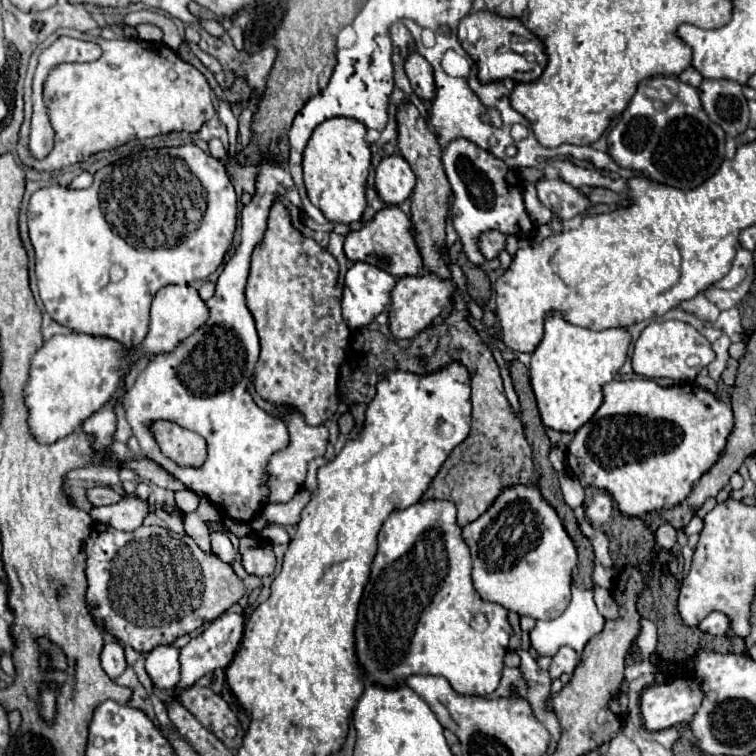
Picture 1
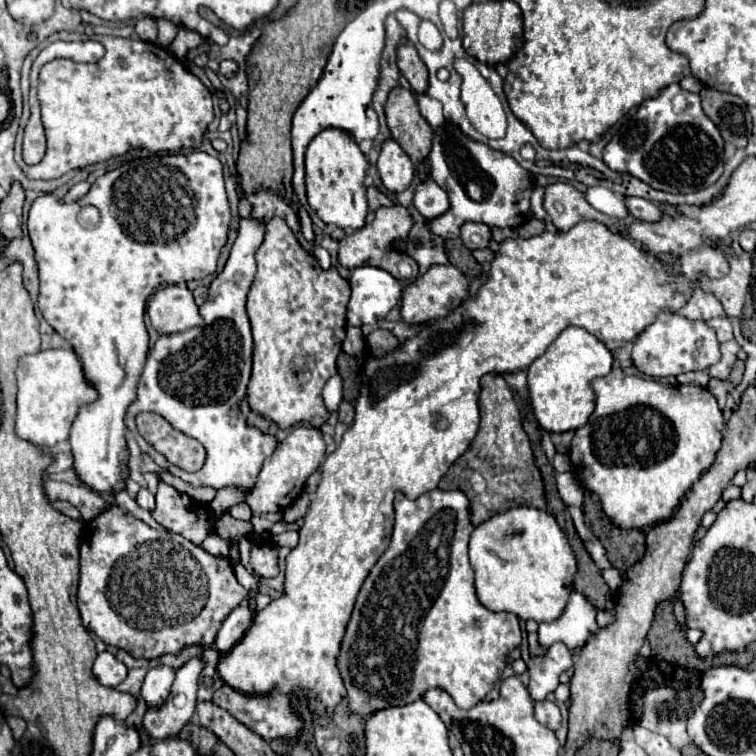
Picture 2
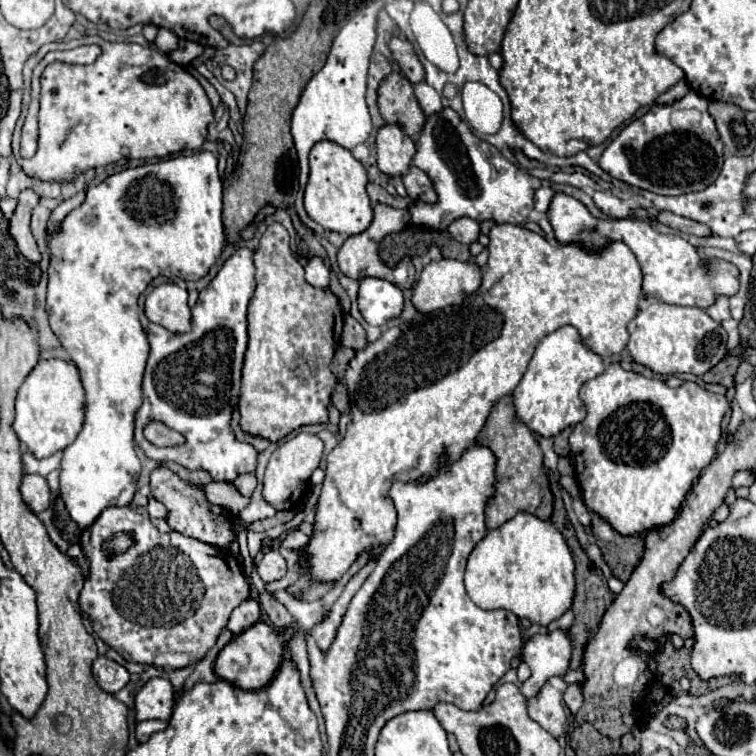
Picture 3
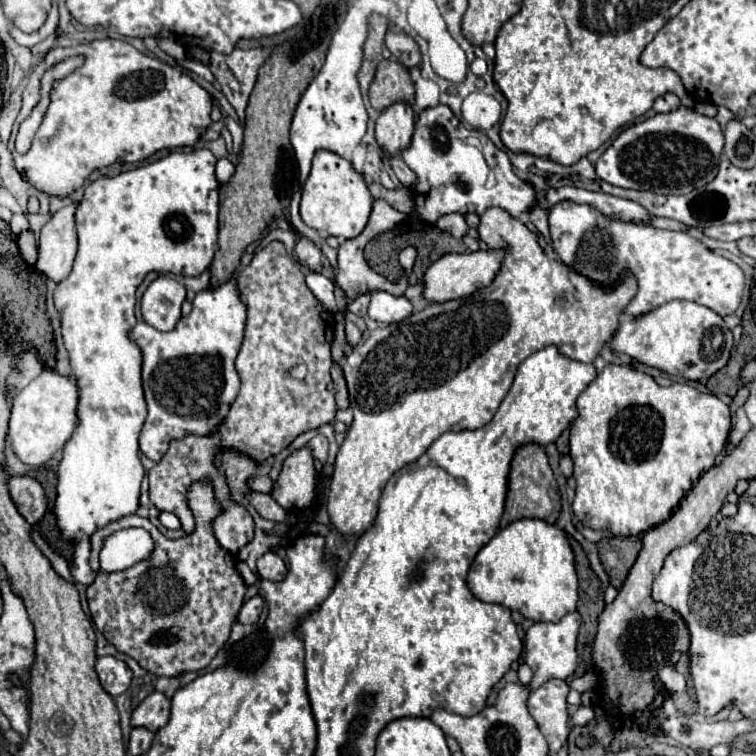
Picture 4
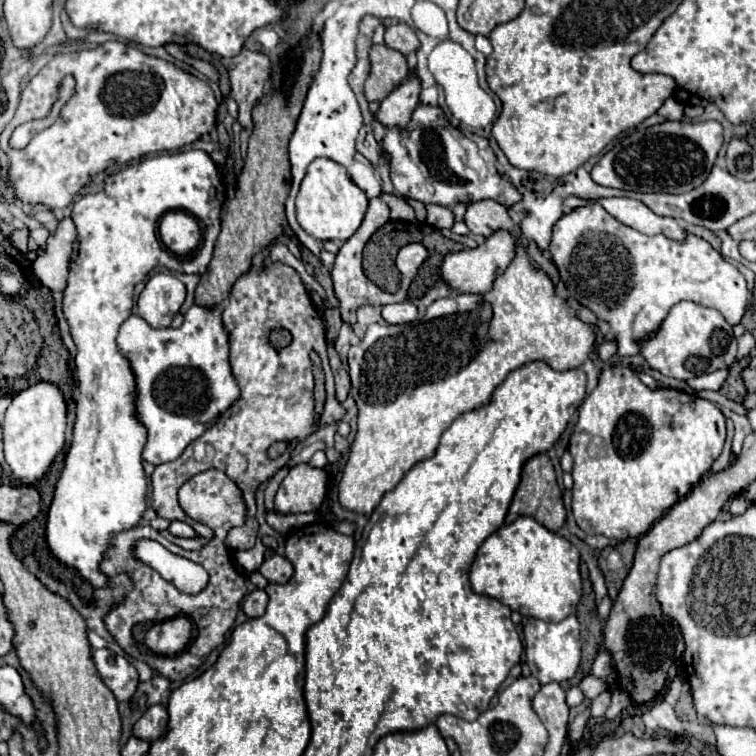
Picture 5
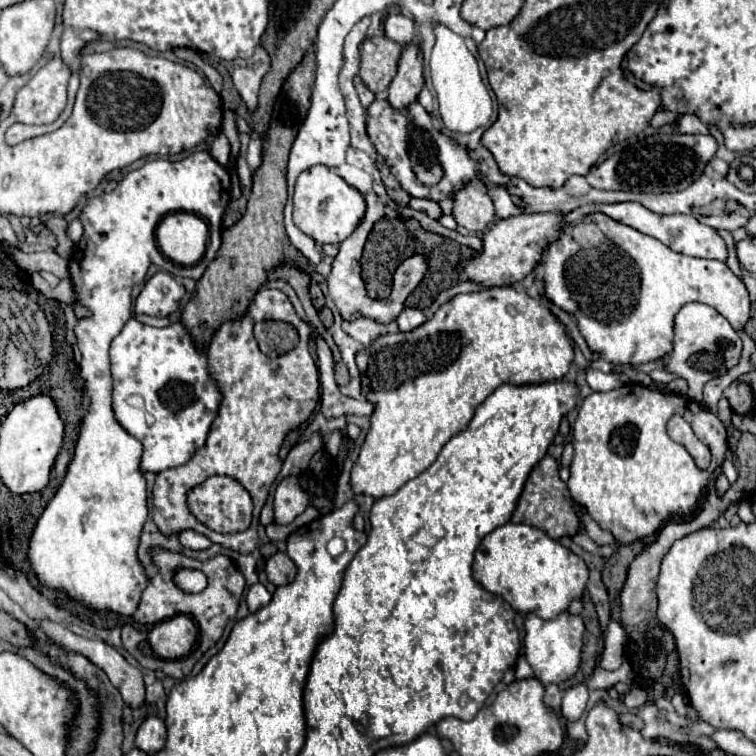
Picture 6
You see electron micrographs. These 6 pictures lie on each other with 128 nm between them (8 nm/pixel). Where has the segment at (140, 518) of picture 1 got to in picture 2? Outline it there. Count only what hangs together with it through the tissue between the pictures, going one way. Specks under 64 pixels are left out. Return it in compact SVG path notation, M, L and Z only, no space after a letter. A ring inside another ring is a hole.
M160 482L156 492L156 508L152 518L162 524L166 530L182 534L194 544L200 544L210 534L208 510L200 510L198 504L192 504L188 496L182 496L172 486ZM188 504L188 506L184 506Z

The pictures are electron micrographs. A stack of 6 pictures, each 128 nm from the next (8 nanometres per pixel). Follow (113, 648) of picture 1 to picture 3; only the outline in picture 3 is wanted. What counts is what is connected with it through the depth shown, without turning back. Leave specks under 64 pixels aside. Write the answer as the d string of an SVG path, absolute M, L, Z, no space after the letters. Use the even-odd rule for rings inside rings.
M98 656L92 664L92 674L98 682L98 686L104 690L104 692L118 692L120 688L126 686L130 674L124 666L120 666L118 662L106 658L106 656Z

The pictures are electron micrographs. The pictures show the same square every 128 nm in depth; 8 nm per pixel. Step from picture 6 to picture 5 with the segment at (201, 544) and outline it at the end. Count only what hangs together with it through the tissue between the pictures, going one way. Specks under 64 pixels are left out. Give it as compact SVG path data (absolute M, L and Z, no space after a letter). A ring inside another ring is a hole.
M172 520L168 530L170 530L170 534L174 534L174 536L184 536L184 538L196 536L196 532L194 532L186 522L180 522L180 520Z

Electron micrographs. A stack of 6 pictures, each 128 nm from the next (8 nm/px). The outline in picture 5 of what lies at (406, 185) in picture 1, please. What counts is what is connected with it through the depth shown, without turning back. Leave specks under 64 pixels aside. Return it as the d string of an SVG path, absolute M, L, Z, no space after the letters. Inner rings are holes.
M412 72L412 76L400 84L392 94L388 94L376 112L376 120L386 128L396 128L400 132L406 130L414 108L418 106L418 94L420 94L420 80Z

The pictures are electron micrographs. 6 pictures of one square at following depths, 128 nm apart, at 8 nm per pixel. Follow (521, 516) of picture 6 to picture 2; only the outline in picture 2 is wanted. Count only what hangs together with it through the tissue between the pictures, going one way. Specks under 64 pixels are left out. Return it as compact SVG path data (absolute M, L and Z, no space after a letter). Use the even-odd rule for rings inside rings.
M486 374L480 378L480 430L476 438L470 442L468 450L450 466L450 470L442 476L438 488L440 490L462 490L470 500L470 522L472 526L482 524L490 516L508 510L510 506L526 504L534 508L544 508L544 484L540 472L534 464L532 444L528 434L522 428L520 408L514 402L514 396L500 374ZM484 470L486 490L476 492L472 486L472 476Z

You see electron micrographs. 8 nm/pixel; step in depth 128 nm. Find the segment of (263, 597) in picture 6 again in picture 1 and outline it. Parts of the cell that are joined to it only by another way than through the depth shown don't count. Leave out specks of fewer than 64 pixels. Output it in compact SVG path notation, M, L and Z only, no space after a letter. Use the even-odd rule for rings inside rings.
M224 612L220 618L216 618L214 622L208 624L208 628L198 634L196 638L192 638L180 652L180 664L182 664L182 678L178 682L178 686L174 688L174 696L180 692L180 688L190 686L194 682L198 682L198 678L202 678L208 672L214 672L216 668L226 668L240 644L242 638L242 630L244 630L244 614L240 612Z

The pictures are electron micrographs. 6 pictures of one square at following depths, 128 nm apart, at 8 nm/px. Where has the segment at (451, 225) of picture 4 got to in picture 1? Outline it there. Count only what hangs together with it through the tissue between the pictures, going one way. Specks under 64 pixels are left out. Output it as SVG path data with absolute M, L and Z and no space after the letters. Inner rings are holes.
M486 232L480 238L480 250L486 256L486 260L494 260L498 258L498 254L506 248L506 236L502 232Z

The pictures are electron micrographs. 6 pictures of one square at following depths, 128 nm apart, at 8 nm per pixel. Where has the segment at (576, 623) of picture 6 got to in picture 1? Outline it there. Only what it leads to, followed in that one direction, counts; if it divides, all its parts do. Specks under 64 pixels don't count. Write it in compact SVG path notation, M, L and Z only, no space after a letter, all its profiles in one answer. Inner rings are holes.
M568 646L560 648L560 652L552 658L550 678L560 678L564 672L566 672L566 674L572 674L578 662L580 662L580 656L578 656L572 648L568 648Z

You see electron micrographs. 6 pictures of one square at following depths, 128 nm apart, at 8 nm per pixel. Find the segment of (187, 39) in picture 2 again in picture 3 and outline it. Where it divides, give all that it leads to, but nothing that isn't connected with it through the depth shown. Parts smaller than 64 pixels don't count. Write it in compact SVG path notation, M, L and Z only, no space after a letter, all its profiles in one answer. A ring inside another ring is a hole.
M180 39L178 48L170 54L170 58L172 58L176 64L186 66L186 64L190 64L194 58L198 58L198 56L203 53L203 50L203 46L197 42Z

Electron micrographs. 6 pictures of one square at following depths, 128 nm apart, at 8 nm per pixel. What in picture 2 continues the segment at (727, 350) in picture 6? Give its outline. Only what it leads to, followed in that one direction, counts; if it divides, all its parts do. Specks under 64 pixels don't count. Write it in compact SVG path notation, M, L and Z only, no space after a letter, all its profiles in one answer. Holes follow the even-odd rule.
M670 314L666 318L656 318L644 332L636 336L632 348L632 362L634 366L652 378L660 376L678 376L690 370L706 370L720 360L716 332L706 326L702 320L688 320L678 314ZM696 342L702 344L696 344Z

